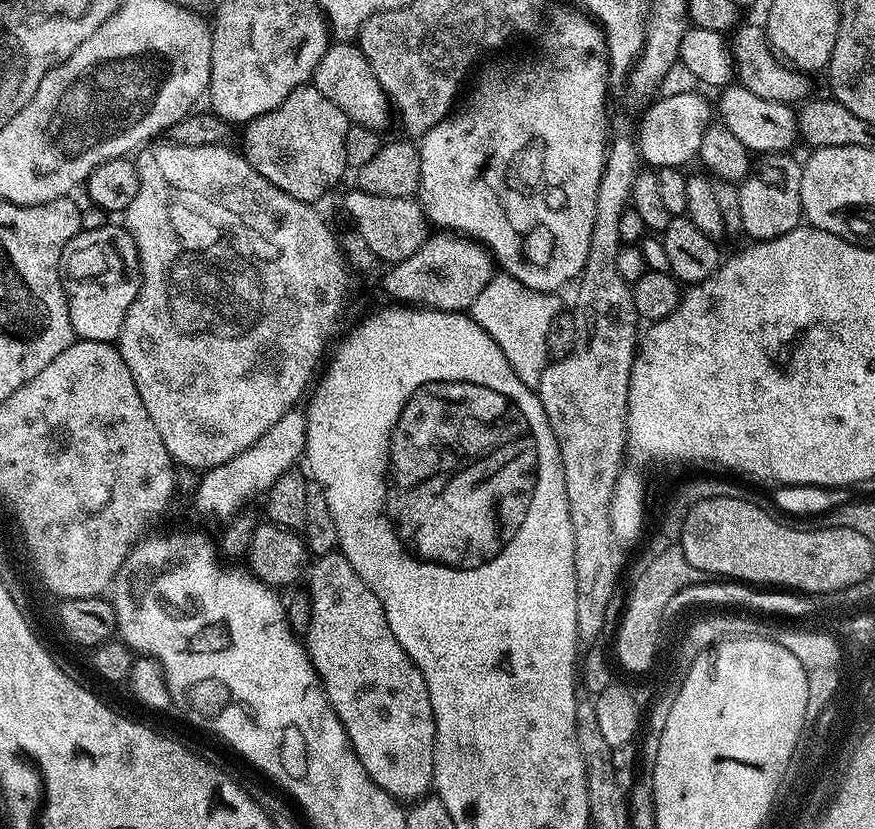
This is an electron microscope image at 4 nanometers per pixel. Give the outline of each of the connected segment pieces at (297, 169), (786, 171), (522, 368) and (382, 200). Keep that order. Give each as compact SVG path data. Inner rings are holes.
M301 86L288 95L282 106L243 125L242 155L255 172L278 186L278 190L290 194L290 198L317 202L316 200L322 199L343 178L344 172L346 173L346 130L349 123L347 114L338 110L338 106L334 106L334 102L330 102L330 98L323 96L316 87Z
M776 154L764 158L760 165L739 185L743 235L752 236L753 241L773 240L802 224L802 194L800 193L801 165L791 160L791 155Z
M507 274L493 275L492 281L474 298L470 315L478 322L482 330L498 344L502 354L506 354L506 362L522 378L527 388L539 389L542 370L550 362L546 334L550 334L550 322L562 311L561 297L554 292L539 292L518 278Z
M352 190L344 200L344 208L356 223L356 232L366 238L366 246L376 255L377 261L391 266L410 258L424 245L430 235L430 224L424 209L412 198L386 198L378 194Z

